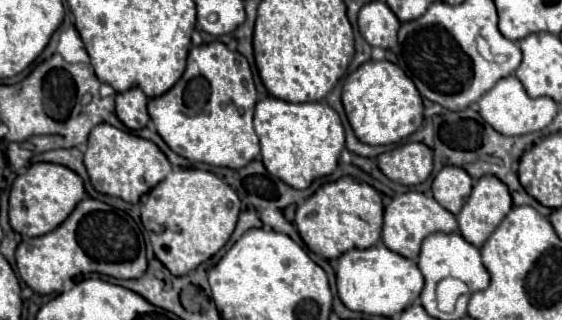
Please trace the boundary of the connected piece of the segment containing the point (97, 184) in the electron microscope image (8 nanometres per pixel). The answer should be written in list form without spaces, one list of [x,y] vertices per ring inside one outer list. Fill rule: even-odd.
[[[106,122],[98,124],[90,132],[86,142],[84,162],[86,162],[88,176],[92,180],[92,186],[98,192],[108,196],[118,196],[130,204],[136,204],[142,194],[154,188],[170,172],[168,158],[154,142],[140,138],[136,134],[130,134],[126,130],[118,130]]]

